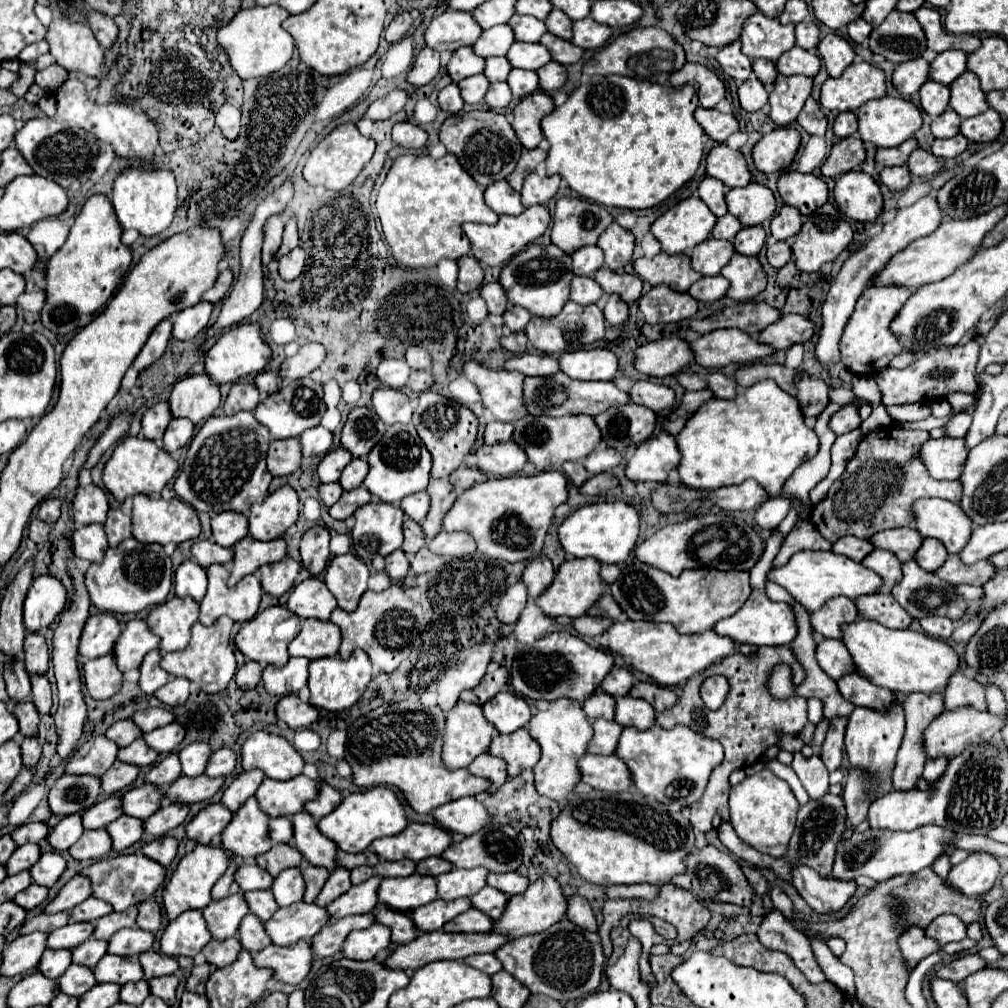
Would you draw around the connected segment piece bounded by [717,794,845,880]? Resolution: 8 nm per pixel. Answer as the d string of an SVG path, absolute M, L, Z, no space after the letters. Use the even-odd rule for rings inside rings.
M823 796L821 800L809 800L805 806L799 808L797 814L797 824L795 824L795 832L789 844L789 852L785 854L785 858L771 858L767 854L757 852L753 846L745 844L733 830L731 822L723 822L717 828L719 840L741 860L747 860L749 864L753 864L755 868L769 868L773 870L777 876L781 876L783 880L791 880L791 866L793 864L805 864L811 866L813 870L817 870L821 876L829 876L831 868L833 868L833 858L835 858L835 848L841 840L841 834L845 830L845 806L843 806L843 798L841 796Z

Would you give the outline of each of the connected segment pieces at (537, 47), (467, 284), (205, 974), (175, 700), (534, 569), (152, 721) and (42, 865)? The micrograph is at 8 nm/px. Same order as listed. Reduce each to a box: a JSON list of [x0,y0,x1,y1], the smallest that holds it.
[[507,42,551,70],[457,256,483,292],[187,964,211,994],[155,678,189,706],[523,556,555,600],[133,708,175,732],[31,852,67,888]]

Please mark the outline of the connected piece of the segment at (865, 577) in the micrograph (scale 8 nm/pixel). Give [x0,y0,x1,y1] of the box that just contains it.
[769,550,883,612]

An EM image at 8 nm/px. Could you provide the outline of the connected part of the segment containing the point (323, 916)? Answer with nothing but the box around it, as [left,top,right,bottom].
[265,902,329,946]

